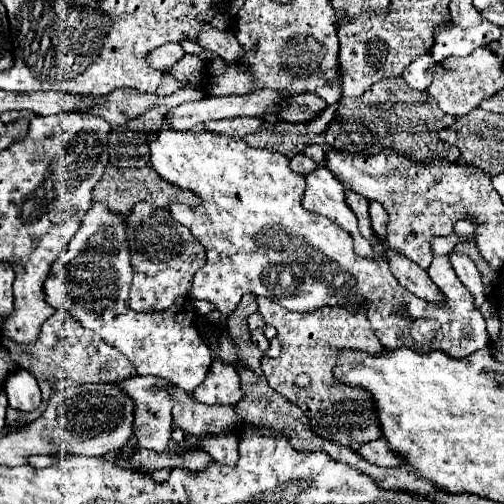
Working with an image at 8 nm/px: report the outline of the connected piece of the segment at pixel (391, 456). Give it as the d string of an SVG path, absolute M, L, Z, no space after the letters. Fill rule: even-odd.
M375 439L367 445L353 445L351 447L353 451L357 451L363 459L367 459L369 463L373 465L379 465L379 467L397 467L397 465L403 465L403 457L399 457L399 453L395 453L387 439Z

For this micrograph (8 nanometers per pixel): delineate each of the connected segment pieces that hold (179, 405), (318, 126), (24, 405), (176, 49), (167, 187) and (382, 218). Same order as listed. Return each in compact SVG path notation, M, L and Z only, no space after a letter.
M179 387L171 389L171 397L175 397L173 427L181 429L185 435L217 435L239 423L235 409L229 405L197 403Z
M329 105L315 121L311 121L311 123L307 123L305 125L305 129L307 129L307 133L305 133L305 137L315 137L315 135L319 135L319 133L323 133L325 129L327 129L327 125L333 121L333 117L335 117L335 111L337 111L337 107L339 105Z
M15 371L5 383L5 391L11 409L33 411L41 405L39 385L27 371Z
M167 43L167 45L161 45L159 49L155 49L155 53L151 53L151 57L147 57L147 61L151 61L151 65L155 65L159 69L169 69L183 55L185 55L185 51L179 43Z
M107 165L107 169L105 169L101 181L99 181L99 185L95 185L93 201L103 201L103 203L109 205L109 209L113 209L117 213L123 213L123 215L129 215L133 211L135 203L139 203L139 201L147 201L153 207L163 207L163 209L169 209L173 203L181 203L181 205L187 205L191 209L195 209L197 205L201 205L199 197L193 191L185 191L185 189L181 189L181 187L165 181L151 167L143 167L143 169L119 169L119 167L113 167L113 165Z
M369 201L369 217L371 217L371 229L379 239L385 239L385 227L387 227L387 213L383 205L377 201Z

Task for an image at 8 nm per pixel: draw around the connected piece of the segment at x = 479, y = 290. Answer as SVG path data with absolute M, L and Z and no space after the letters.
M451 251L449 253L449 259L451 259L451 265L457 273L457 277L461 279L461 283L471 291L471 295L475 297L475 305L483 305L485 303L485 287L481 283L481 277L479 277L479 271L475 267L475 263L471 261L471 257L463 255L463 253L455 253Z

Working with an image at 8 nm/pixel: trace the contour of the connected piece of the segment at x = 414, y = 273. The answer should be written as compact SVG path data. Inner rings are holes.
M385 251L385 259L389 261L391 273L397 277L397 281L409 289L413 295L425 299L425 301L443 301L443 295L439 293L439 287L427 277L427 271L421 269L411 259L395 253Z

